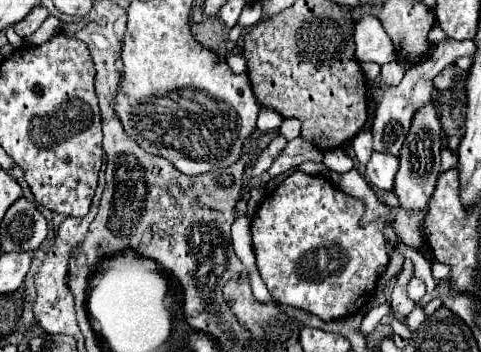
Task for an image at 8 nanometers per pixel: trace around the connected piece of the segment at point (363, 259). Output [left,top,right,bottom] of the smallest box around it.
[252,172,388,320]

